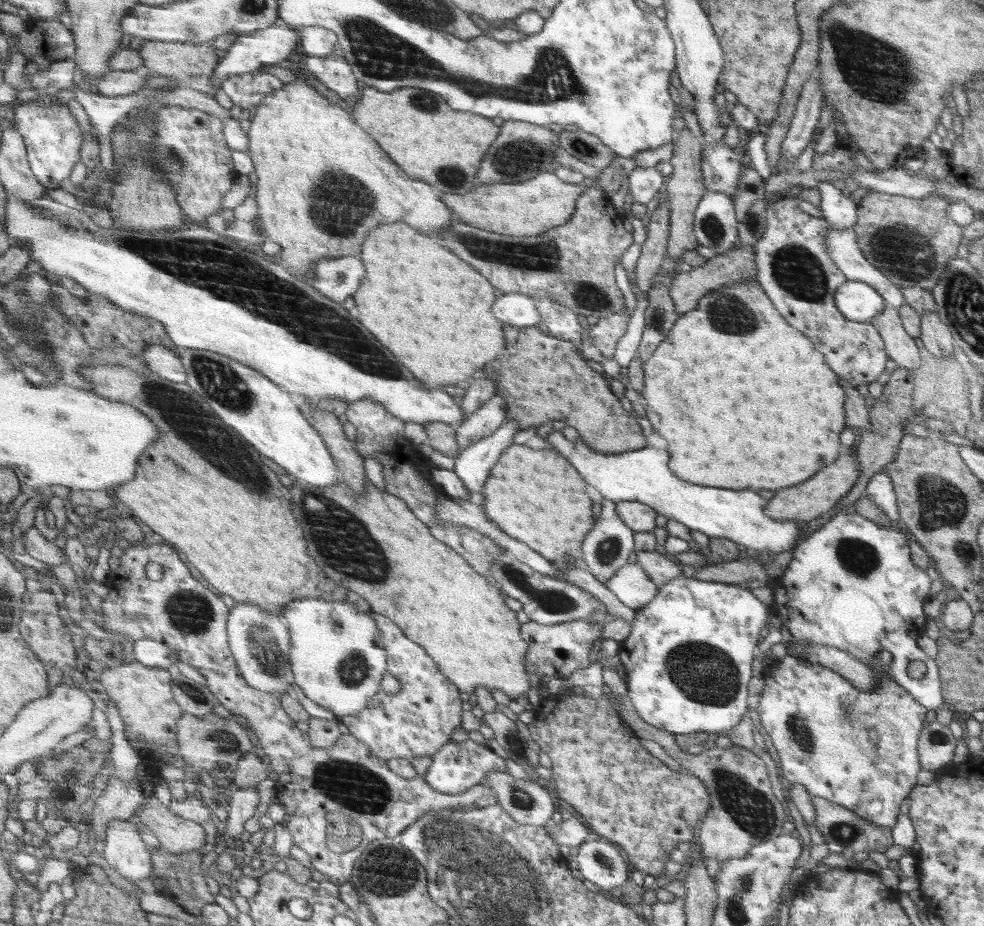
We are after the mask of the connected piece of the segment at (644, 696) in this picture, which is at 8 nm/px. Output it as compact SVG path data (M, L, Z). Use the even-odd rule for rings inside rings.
M676 577L658 589L657 595L645 606L635 611L634 620L631 622L629 636L619 642L617 655L624 663L627 670L627 684L625 692L636 709L638 716L648 724L661 728L674 735L692 734L693 732L722 733L734 728L742 720L746 712L746 698L748 698L748 680L752 678L752 660L754 660L754 648L760 638L760 628L765 626L768 618L768 608L756 600L748 590L734 586L730 583L722 583L708 580L696 580L693 577Z

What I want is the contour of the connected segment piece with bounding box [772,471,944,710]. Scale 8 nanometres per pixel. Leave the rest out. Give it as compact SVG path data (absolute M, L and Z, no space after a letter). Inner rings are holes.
M881 471L872 476L871 482L867 484L866 496L886 513L890 519L889 525L879 525L858 513L840 512L829 518L820 530L810 534L793 549L792 560L781 576L784 588L776 590L772 607L794 638L788 643L788 654L808 661L805 652L795 650L795 646L800 641L804 641L807 645L833 646L848 651L850 656L856 657L872 668L878 655L874 652L891 652L893 662L885 666L882 673L886 673L892 682L896 682L911 693L920 704L935 710L938 706L942 706L944 700L938 668L934 664L934 659L916 646L916 638L920 636L920 630L926 626L926 616L922 606L924 600L928 598L932 582L926 570L917 567L910 560L908 540L898 528L898 500L892 478L888 477L888 473ZM914 660L926 662L927 671L922 678L910 678L908 674L908 666Z

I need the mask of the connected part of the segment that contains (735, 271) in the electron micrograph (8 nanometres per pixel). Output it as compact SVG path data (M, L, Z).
M737 245L726 254L707 259L704 265L690 271L681 272L670 280L669 293L676 307L678 316L693 311L699 300L712 291L722 290L724 286L739 284L743 280L757 278L759 268L755 261L755 247L752 245Z

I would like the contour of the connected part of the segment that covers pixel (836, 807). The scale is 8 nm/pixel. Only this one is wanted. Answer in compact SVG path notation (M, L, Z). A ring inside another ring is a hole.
M811 796L811 803L815 812L815 824L820 834L824 836L825 843L831 852L840 853L842 850L862 852L883 852L885 853L893 845L893 838L890 828L884 828L877 824L872 824L862 814L856 814L849 808L844 808L839 804L830 802L821 796Z

